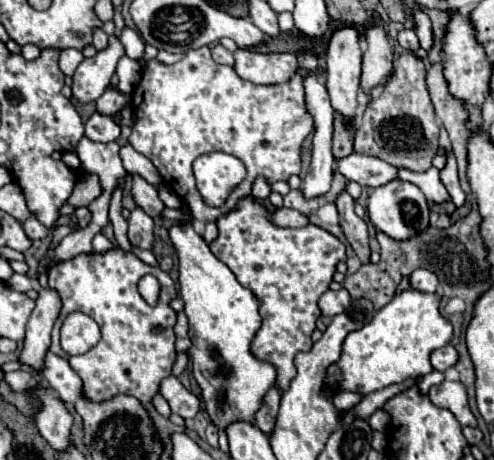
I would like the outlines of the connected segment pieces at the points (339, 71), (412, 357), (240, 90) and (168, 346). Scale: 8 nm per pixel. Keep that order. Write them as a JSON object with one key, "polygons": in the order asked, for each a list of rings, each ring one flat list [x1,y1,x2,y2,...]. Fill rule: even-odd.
{"polygons":[[[353,25,341,27,333,31,329,39,329,47,325,51,325,81,331,105,337,113,341,113,347,121,357,115,357,89,359,89,359,75,361,75,361,45,359,45,359,33]],[[415,289,395,295,391,303,375,313,375,317,361,329,351,331,343,343,341,359,327,367,327,377,323,379,323,395,339,395,343,391,353,391,359,395,369,395,373,391,385,389,393,383,403,383,407,379,421,379,431,373,429,355,433,349,449,343,453,327,439,313,439,297,435,293,421,293]],[[209,47,191,49,191,51,187,51,187,55,181,61,177,61,173,65,165,65,157,59,147,61,143,65,143,77,141,77,137,89,133,91,131,107,135,113,135,125,129,135,129,143,133,145,135,151,143,153,147,159,153,161,153,165,157,167,159,175,163,177,167,187,171,187,171,191,175,191,181,197,181,201,189,207,193,219,203,221,203,223,215,221,219,215,233,209,237,199,251,195,251,183,257,175,263,175,269,183,275,183,279,179,287,181,291,175,297,175,301,171,301,157,299,157,301,143,313,131,313,119,305,111,303,71,301,69,297,69,297,73,291,81,287,81,279,87,277,85,275,87,253,85,253,83,241,79,233,67,215,63,211,59],[211,151,235,155,247,167,247,179,243,179,243,183,239,183,239,187,235,187,235,191,231,191,231,195,227,197,227,203,223,203,223,207,207,207,207,203,203,203,203,199,197,191,197,185,193,181,191,163,199,155,211,153]],[[113,247,101,255,77,255,75,259,53,265,49,269,49,287,57,291,63,301,63,309,51,333,49,349,55,355,63,357,59,329,67,313,81,311,93,317,101,327,101,341,93,349,89,349,85,355,69,357,69,365,83,381,83,397,91,399,93,403,101,403,117,395,131,395,143,405,149,405,151,399,159,393,161,379,171,375,171,367,177,355,173,333,177,313,169,305,177,297,177,291,169,273,161,271,159,267,149,267,133,253,125,253,123,249],[143,275,153,275,161,283,161,301,157,307,149,307,137,291,137,281],[157,325,163,325,165,329,153,331]]]}

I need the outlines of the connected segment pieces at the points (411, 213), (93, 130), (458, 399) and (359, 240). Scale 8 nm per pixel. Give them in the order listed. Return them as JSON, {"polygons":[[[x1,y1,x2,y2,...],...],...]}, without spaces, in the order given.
{"polygons":[[[393,179,391,183,383,185,383,187,375,187,369,193,367,199,367,213,371,223,383,231,385,235,393,237,393,239,409,239,411,235,423,231,429,227,429,207,427,207,427,199,423,195,423,191,419,187,415,187,413,183,401,181,401,179]],[[95,111,85,123,85,135,91,141,109,143,109,141,115,141,119,137,119,133,121,133,121,127,113,119,113,115,103,115,103,113]],[[443,381,439,385,433,385,429,389,429,399,443,409,449,409,461,425,469,425,469,427,477,427,477,419,469,409,467,403,467,391,463,387,463,383,451,383,451,381]],[[341,191,337,201,335,201,337,209,339,209,339,225,347,237,347,241,351,243,353,251,357,253,357,257,363,263,369,263,369,237,367,237,367,225,363,219,359,219,353,211,353,197,347,191]]]}

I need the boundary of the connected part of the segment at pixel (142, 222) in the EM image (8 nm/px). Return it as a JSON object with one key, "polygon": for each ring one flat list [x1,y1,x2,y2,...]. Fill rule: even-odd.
{"polygon":[[133,209,129,217,129,241,133,247,139,249,153,249,155,237,153,237,153,219,143,213,141,209]]}

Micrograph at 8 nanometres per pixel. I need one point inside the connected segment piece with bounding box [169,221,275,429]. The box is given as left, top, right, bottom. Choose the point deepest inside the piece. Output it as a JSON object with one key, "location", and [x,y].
{"location":[223,315]}

